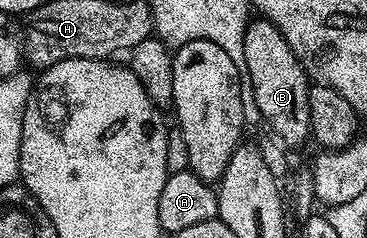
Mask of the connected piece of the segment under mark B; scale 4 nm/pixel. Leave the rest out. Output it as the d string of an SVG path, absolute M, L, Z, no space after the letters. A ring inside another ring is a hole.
M261 17L249 20L244 33L245 74L251 77L256 105L266 123L275 131L277 142L287 148L298 147L305 139L311 138L310 114L308 113L308 93L312 83L296 57L292 45L284 41L284 33L272 25L272 21Z

